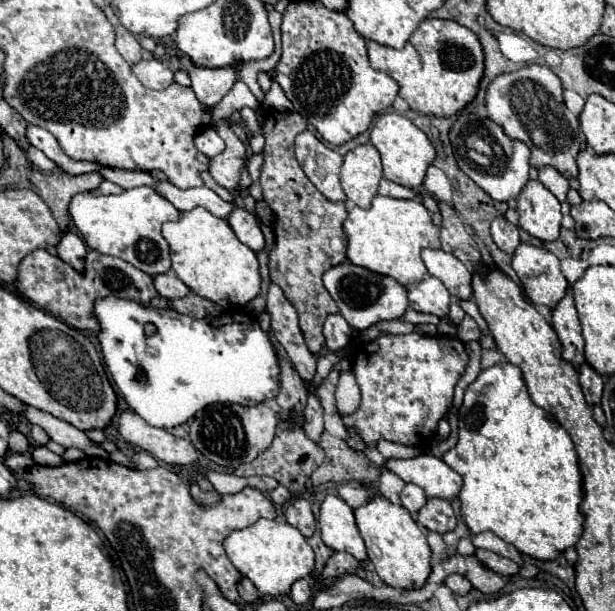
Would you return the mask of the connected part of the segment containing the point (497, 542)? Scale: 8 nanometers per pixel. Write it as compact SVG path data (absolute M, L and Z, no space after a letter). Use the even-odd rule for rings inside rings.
M490 531L474 535L472 543L474 543L474 547L480 547L480 549L492 551L492 553L496 553L496 555L500 555L500 557L512 559L512 561L514 561L514 563L518 563L518 565L522 565L522 563L524 563L524 561L522 561L522 555L518 553L518 549L516 549L514 545L504 543L500 537L496 537L496 535L494 535L494 533L490 533Z

